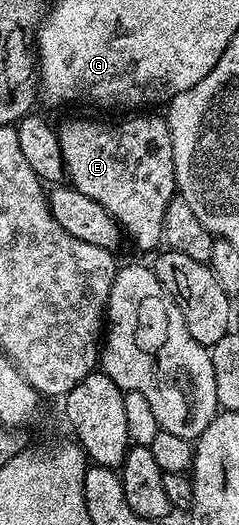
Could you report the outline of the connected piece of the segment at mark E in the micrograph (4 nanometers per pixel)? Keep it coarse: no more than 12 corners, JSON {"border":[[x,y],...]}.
{"border":[[164,115],[65,120],[72,187],[141,248],[177,192]]}

